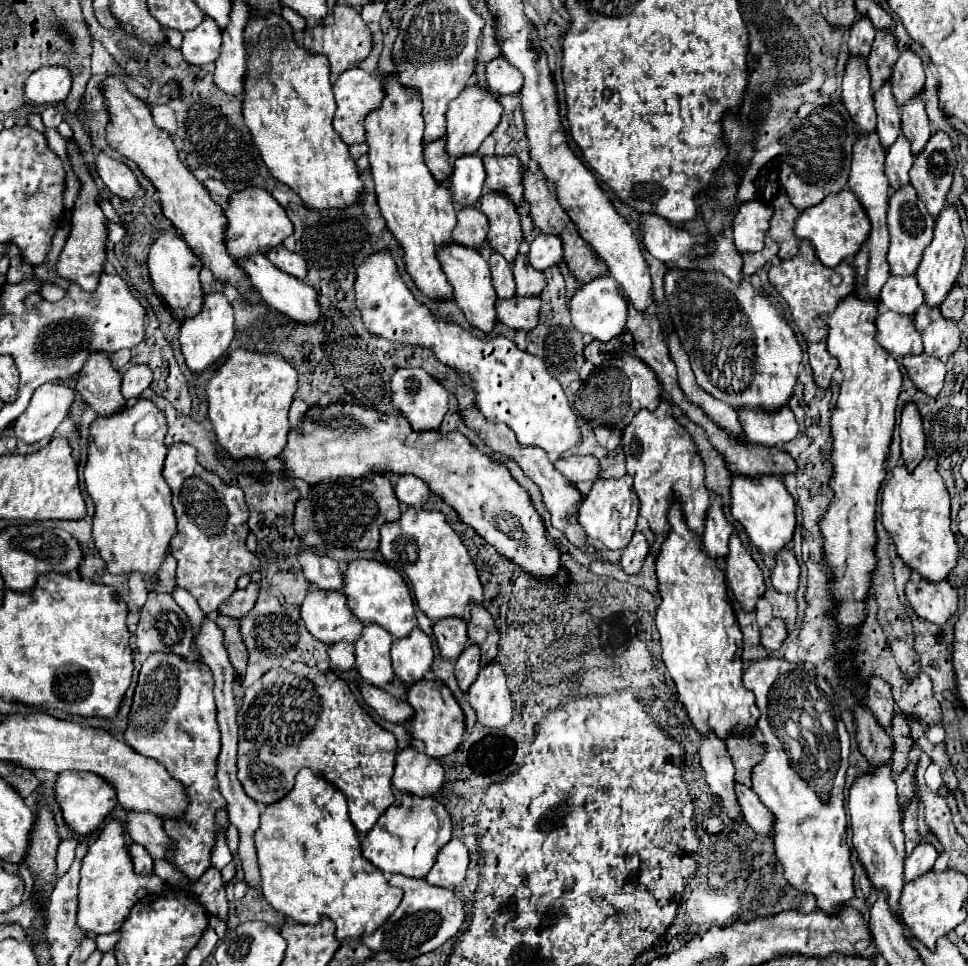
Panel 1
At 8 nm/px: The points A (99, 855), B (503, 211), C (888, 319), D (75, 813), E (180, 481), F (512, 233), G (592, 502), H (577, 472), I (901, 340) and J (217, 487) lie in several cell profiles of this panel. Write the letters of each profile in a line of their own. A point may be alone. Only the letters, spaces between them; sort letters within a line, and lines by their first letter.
A
B F
C I
D
E J
G
H

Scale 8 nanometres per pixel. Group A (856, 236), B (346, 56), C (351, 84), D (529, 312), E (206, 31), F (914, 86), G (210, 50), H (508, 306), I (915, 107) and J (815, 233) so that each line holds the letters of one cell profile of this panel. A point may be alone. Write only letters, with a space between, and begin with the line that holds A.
A J
B
C
D H
E G
F
I

